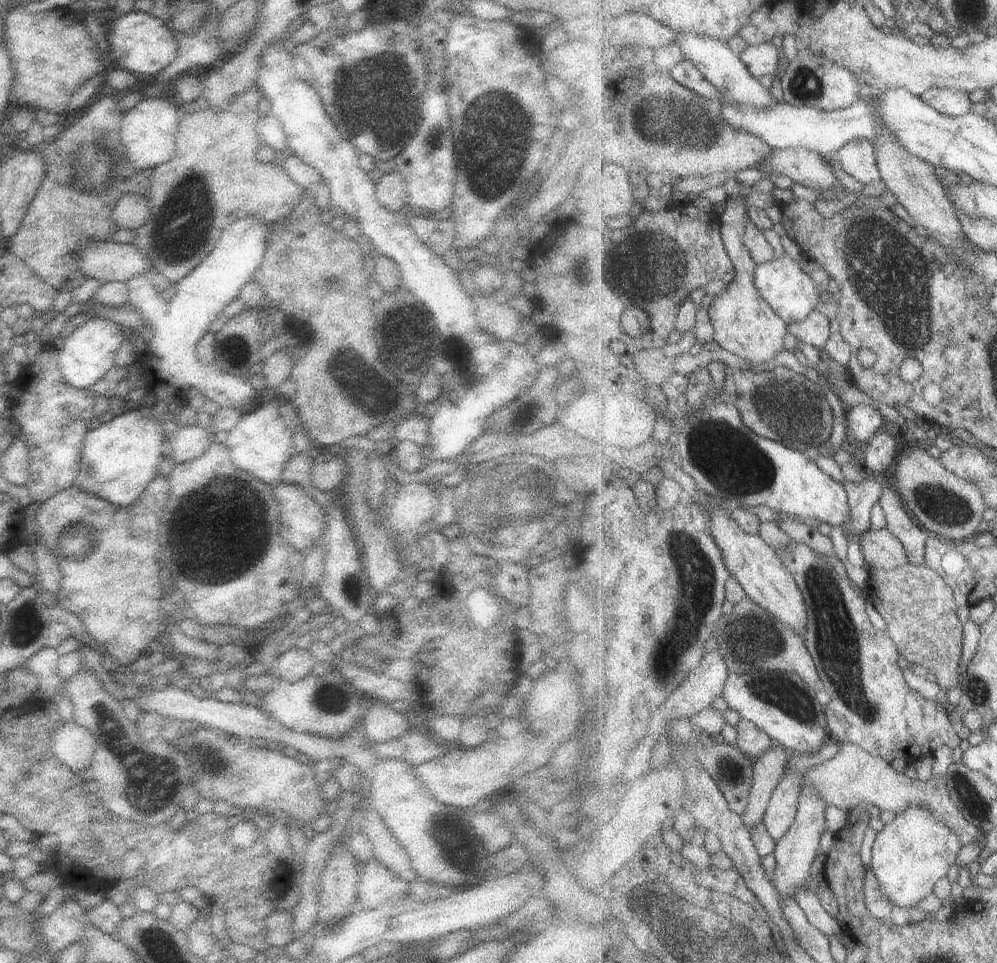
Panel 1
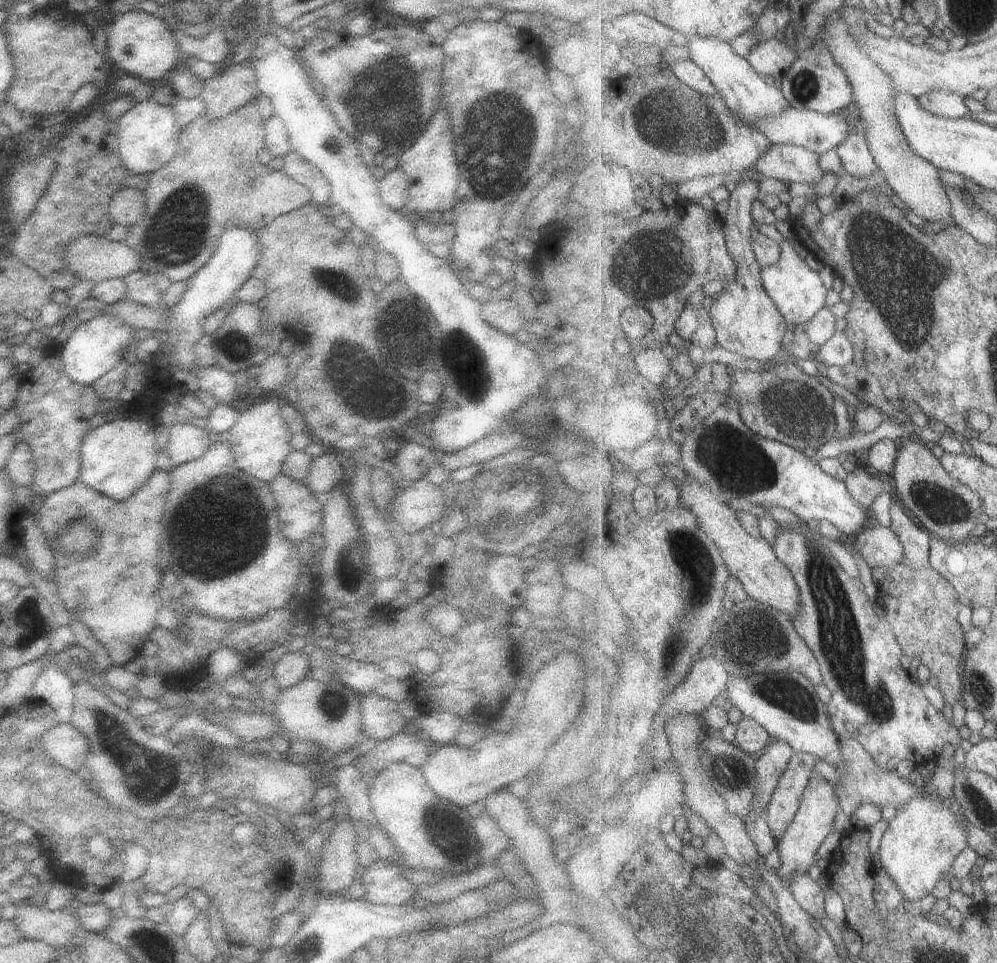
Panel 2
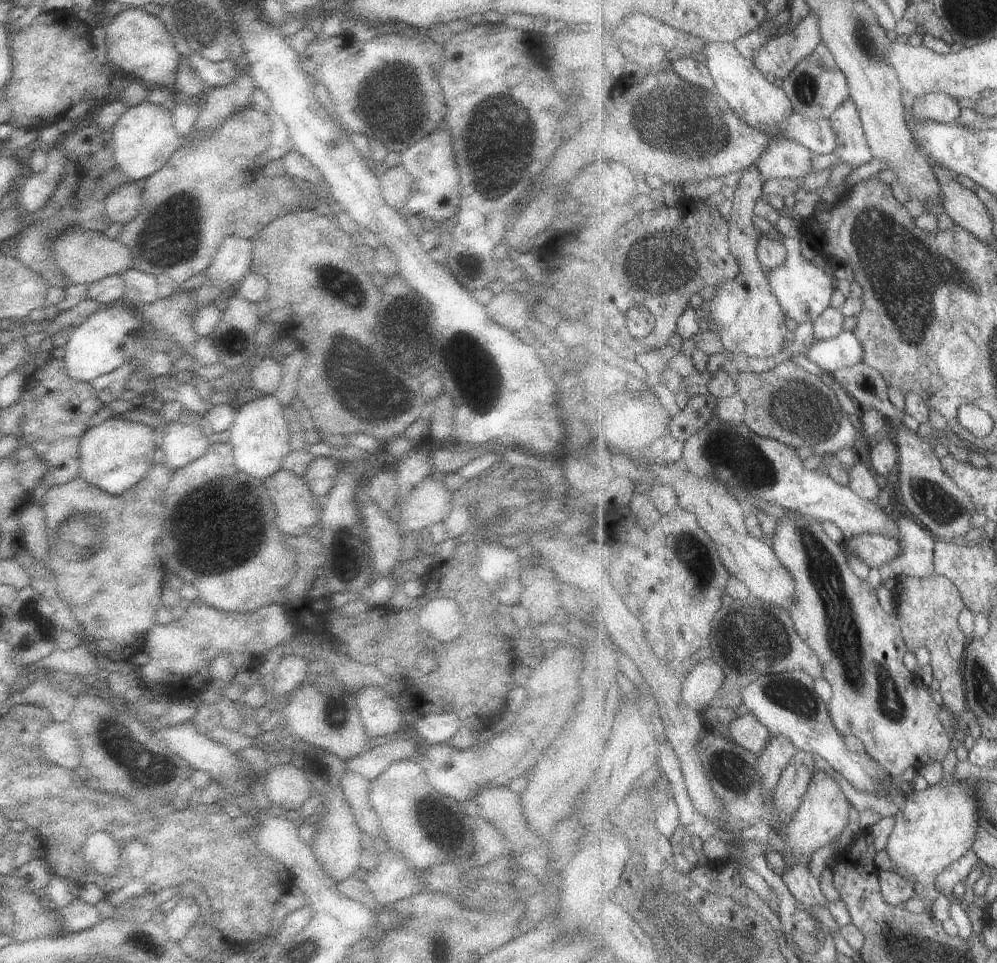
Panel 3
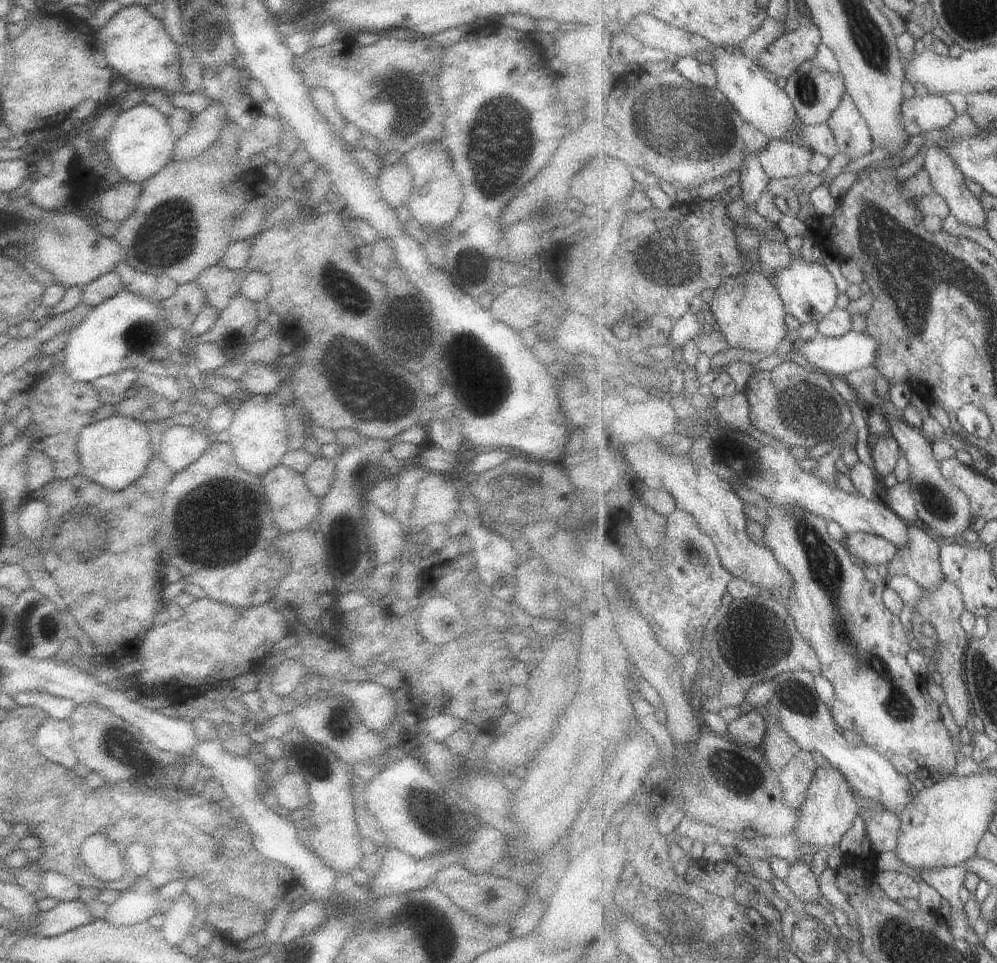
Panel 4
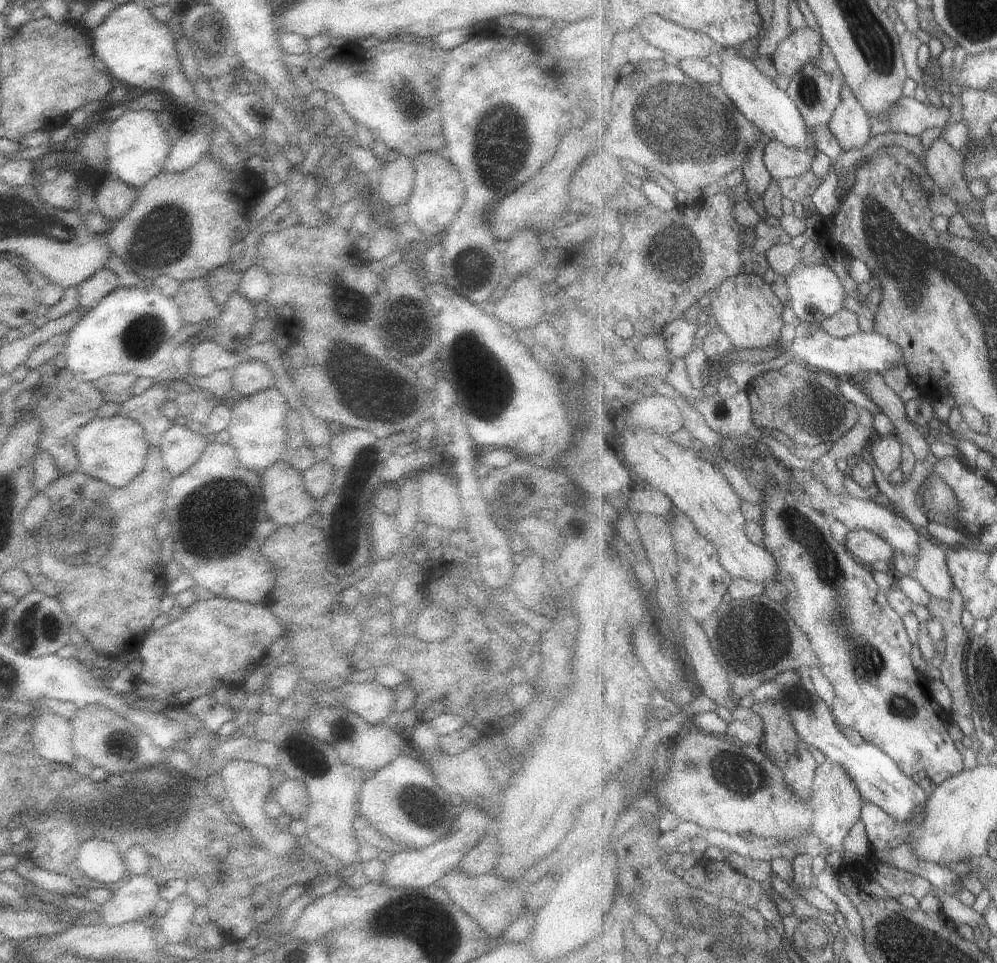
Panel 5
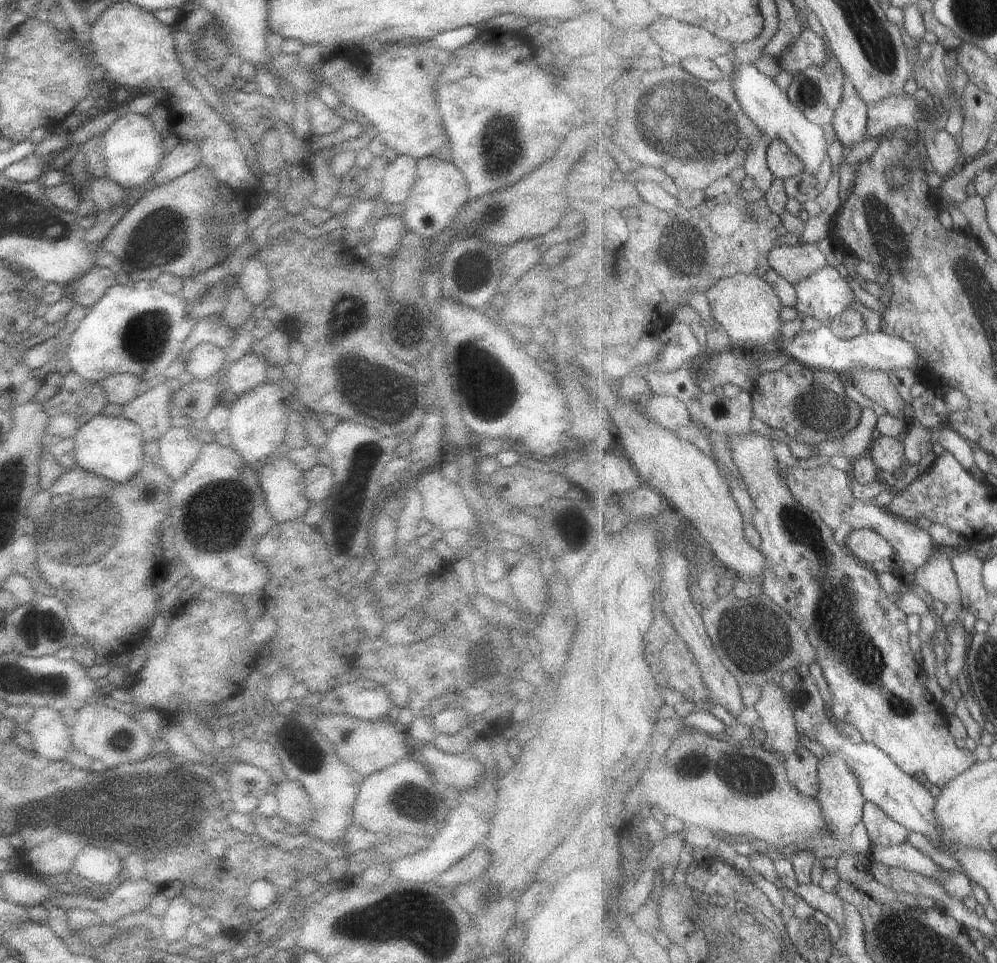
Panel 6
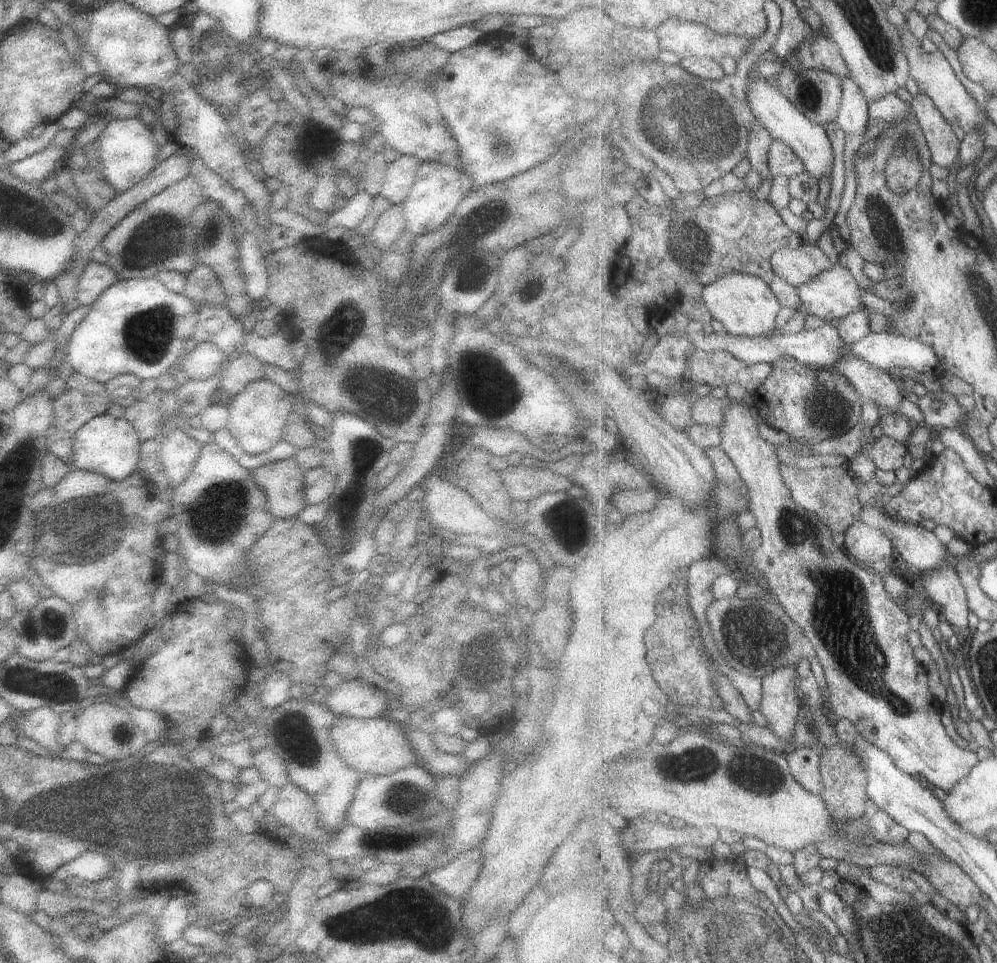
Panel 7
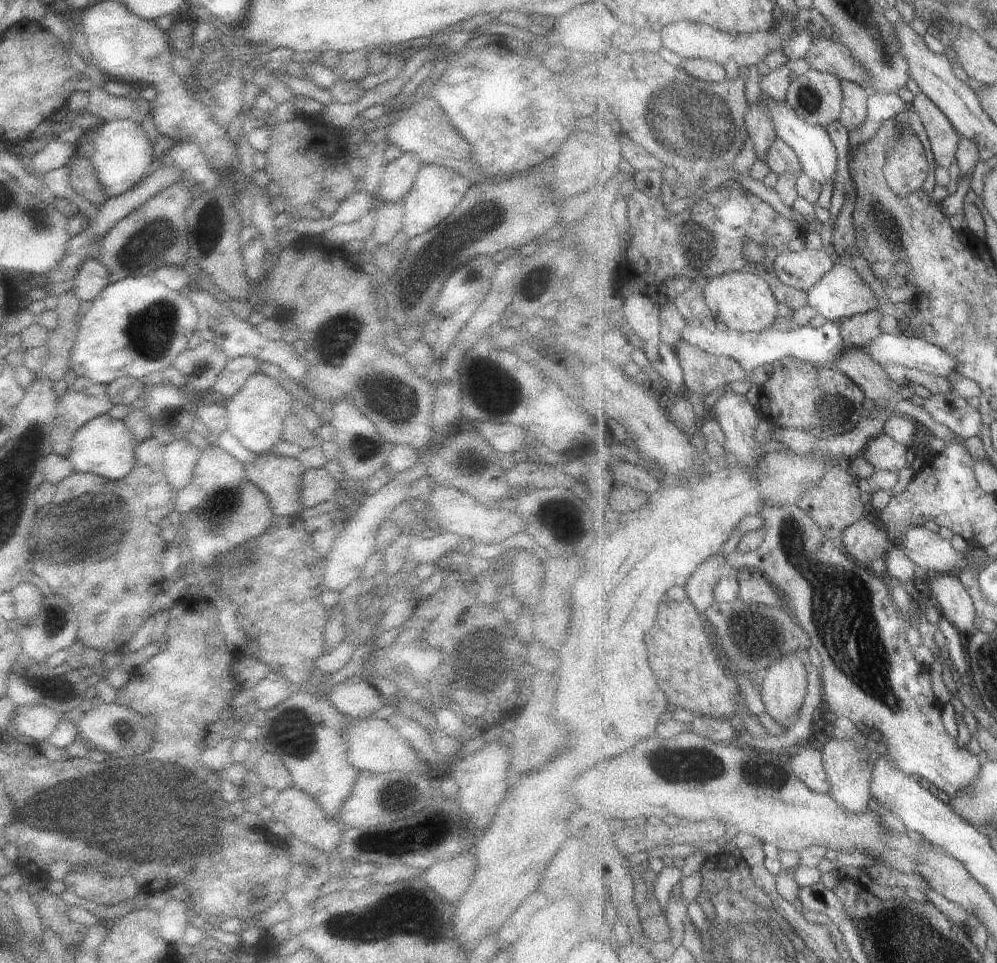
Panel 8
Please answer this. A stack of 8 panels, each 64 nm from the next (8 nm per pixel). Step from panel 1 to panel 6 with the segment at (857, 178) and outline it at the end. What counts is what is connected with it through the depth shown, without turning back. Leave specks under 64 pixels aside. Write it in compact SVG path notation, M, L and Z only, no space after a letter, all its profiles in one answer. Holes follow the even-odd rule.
M851 81L845 82L844 98L831 122L845 147L868 138L868 110L869 105L861 98L856 86Z

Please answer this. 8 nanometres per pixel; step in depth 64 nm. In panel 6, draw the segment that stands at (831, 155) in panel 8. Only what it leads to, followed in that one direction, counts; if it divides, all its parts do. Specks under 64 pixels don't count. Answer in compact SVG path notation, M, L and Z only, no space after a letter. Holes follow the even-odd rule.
M734 50L728 54L728 58L735 61L735 76L733 78L735 78L735 88L737 88L736 98L744 112L760 128L760 132L772 140L781 139L786 142L789 148L805 163L804 170L815 175L822 161L829 157L829 145L824 127L812 123L789 98L787 90L781 89L775 84L773 77L761 74L754 65L739 65Z

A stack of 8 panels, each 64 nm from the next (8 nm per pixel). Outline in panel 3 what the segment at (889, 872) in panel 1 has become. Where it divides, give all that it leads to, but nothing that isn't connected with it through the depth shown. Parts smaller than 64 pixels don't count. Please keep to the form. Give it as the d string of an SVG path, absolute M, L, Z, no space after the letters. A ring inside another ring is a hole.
M941 784L915 791L902 802L895 816L895 828L887 838L885 853L895 866L893 872L919 887L935 887L937 876L973 849L979 831L979 800L971 784Z

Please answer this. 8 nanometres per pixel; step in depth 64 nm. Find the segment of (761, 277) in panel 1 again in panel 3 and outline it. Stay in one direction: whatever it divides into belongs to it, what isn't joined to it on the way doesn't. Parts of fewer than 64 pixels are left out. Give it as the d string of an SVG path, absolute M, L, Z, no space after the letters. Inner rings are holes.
M786 237L783 241L788 250L787 260L785 264L767 270L768 281L780 300L786 316L798 324L803 322L814 323L832 306L832 300L835 292L837 292L834 280L825 269L813 264L813 261L810 260L804 240Z

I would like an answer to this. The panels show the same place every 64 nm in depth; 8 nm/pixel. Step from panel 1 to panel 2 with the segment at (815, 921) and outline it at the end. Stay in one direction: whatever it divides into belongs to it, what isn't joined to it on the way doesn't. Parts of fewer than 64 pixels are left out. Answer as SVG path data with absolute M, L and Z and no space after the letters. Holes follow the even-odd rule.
M795 874L793 878L789 878L787 887L796 902L815 918L820 925L827 916L823 887L818 882L815 882L809 874Z

